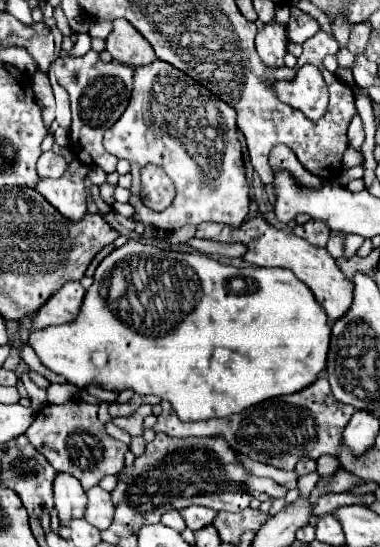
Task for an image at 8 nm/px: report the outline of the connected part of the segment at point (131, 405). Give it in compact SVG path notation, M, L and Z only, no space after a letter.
M133 398L133 400L129 400L127 404L117 404L117 402L109 404L109 414L111 414L113 418L117 418L117 416L129 416L129 414L133 414L133 412L137 410L137 406L141 404L141 402L137 402L137 404L135 404L135 400L139 400L139 398Z

